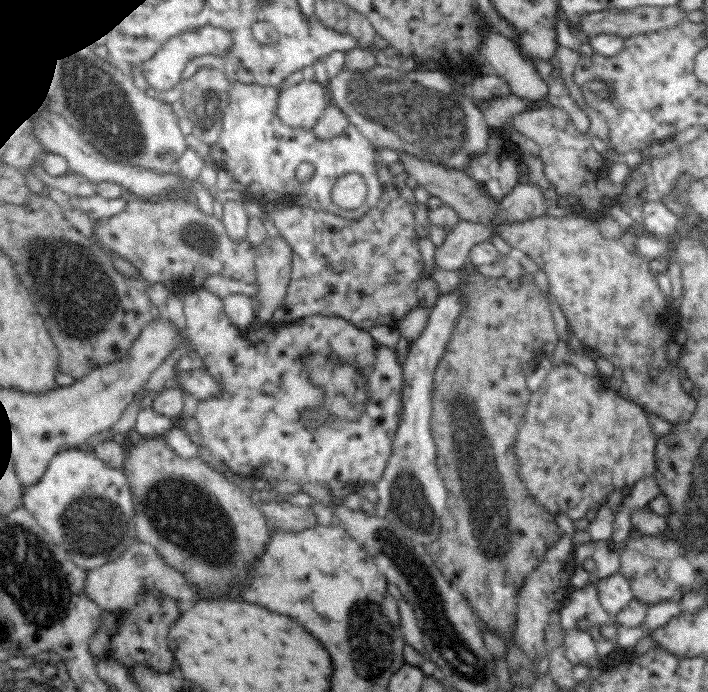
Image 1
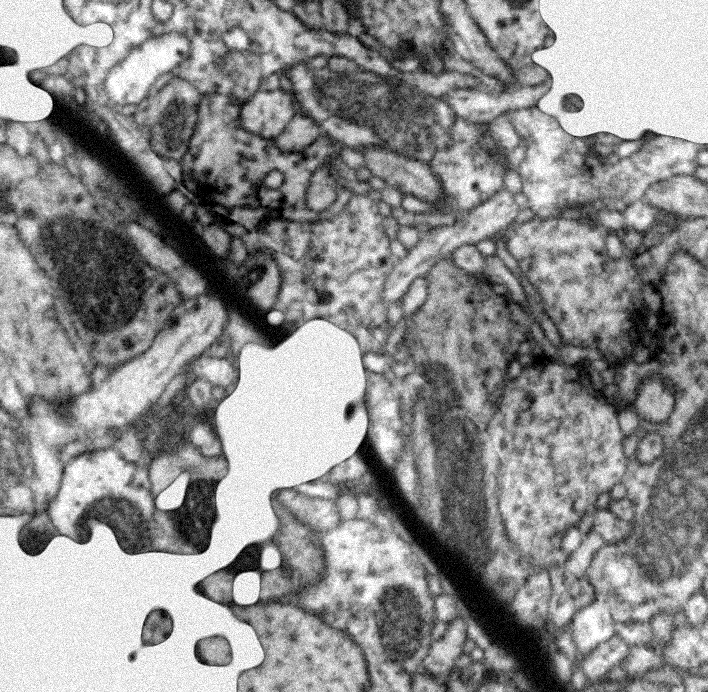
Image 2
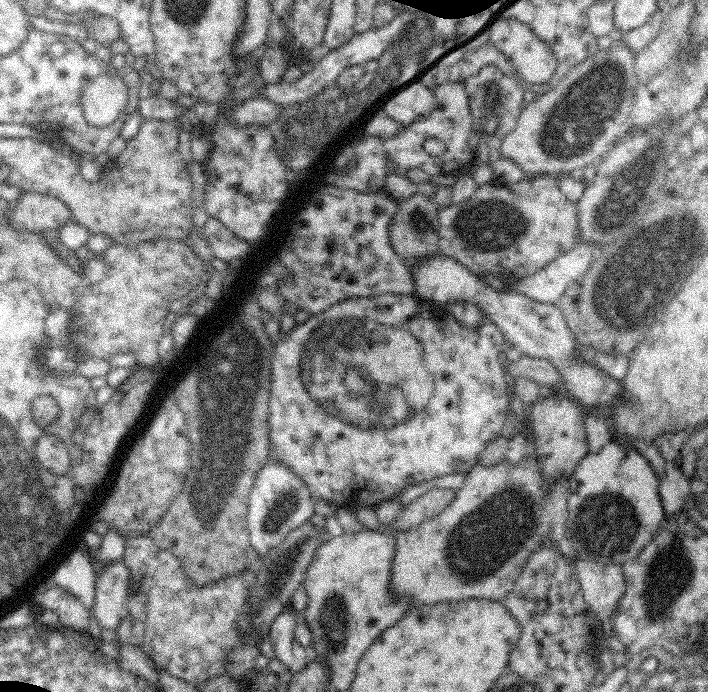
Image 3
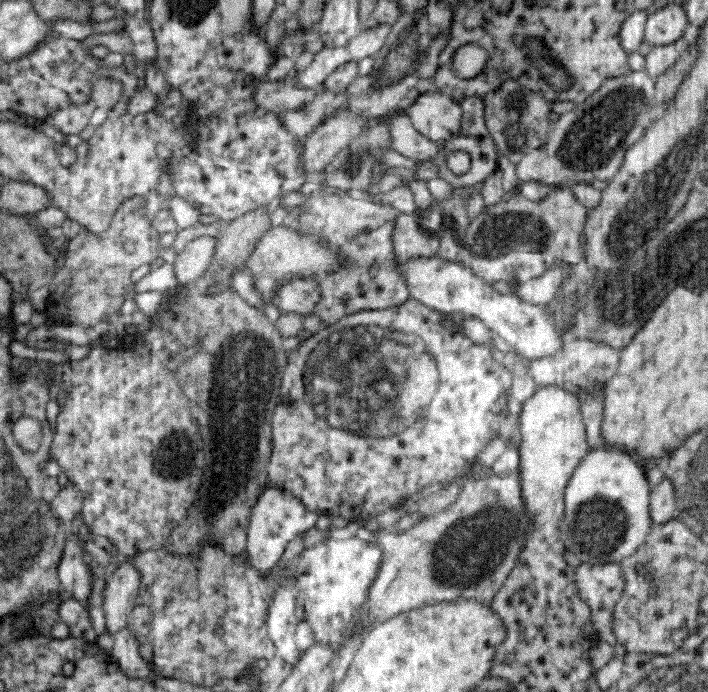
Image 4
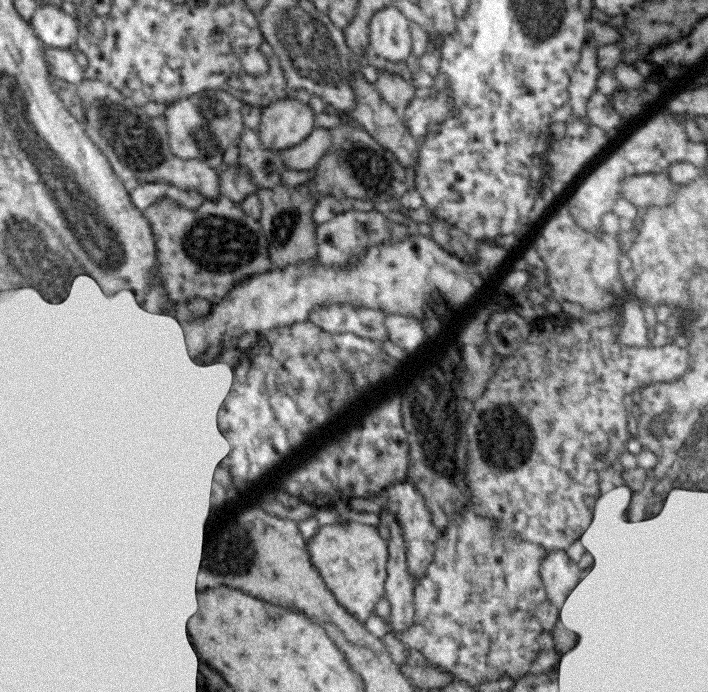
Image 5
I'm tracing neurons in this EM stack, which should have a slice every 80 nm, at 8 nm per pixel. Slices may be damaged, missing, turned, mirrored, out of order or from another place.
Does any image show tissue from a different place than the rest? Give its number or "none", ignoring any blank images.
none

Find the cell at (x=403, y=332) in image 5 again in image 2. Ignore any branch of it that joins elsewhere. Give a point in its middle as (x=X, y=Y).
(x=491, y=217)

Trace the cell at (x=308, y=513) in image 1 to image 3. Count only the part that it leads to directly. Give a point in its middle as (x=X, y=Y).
(x=432, y=504)

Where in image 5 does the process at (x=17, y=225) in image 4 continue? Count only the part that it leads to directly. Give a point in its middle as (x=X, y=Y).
(x=676, y=242)

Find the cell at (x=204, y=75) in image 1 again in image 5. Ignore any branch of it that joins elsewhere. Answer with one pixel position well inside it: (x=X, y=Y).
(x=203, y=128)

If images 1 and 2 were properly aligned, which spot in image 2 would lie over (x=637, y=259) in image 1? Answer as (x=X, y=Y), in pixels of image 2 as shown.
(x=621, y=256)

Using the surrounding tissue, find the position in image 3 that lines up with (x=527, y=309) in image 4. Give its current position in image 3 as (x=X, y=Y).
(x=529, y=305)

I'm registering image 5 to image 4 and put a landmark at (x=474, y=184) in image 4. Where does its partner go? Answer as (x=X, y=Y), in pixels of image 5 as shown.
(x=253, y=190)

